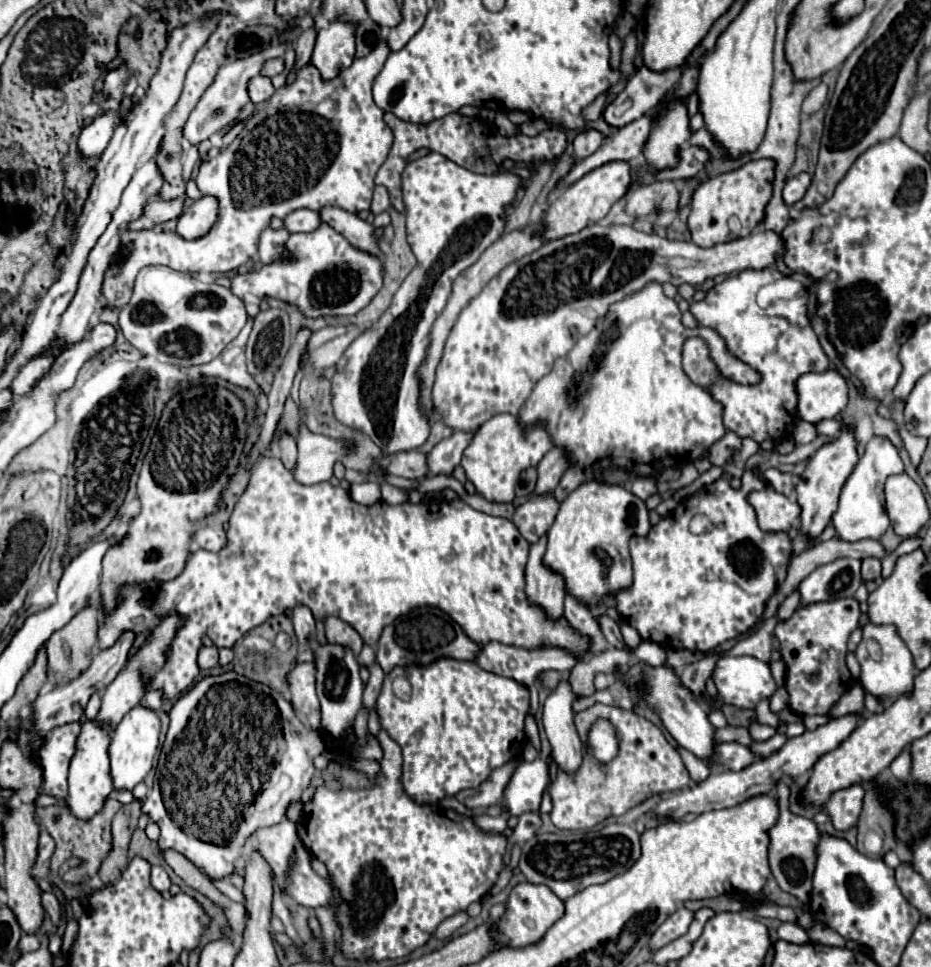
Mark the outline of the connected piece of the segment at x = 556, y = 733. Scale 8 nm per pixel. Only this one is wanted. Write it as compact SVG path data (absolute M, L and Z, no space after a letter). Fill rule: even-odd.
M565 681L545 699L545 709L543 709L545 733L553 747L551 757L559 765L559 769L567 769L567 773L579 769L581 761L581 741L579 735L575 733L573 709L571 709L573 699L575 693L571 691L571 685Z

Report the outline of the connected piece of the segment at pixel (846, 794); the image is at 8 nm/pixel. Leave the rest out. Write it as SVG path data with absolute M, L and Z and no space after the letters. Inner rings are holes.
M849 785L835 791L827 801L827 813L833 819L835 829L851 829L857 825L865 789L863 785Z

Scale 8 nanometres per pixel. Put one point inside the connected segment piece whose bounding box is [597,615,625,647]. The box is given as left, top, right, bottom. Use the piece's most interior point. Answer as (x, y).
(610, 629)

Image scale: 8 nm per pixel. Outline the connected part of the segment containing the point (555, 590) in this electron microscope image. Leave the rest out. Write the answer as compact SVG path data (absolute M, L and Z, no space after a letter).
M543 535L537 543L531 545L529 561L527 561L527 569L525 569L525 577L527 577L525 593L527 593L529 601L541 605L549 617L561 617L565 581L563 581L563 575L551 571L543 563L545 545L547 545L547 535Z

